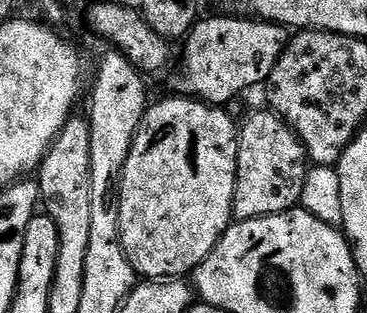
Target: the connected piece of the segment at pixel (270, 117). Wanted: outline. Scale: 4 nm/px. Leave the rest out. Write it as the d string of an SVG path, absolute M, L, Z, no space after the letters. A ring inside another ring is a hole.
M258 113L250 122L247 123L246 129L244 125L244 132L240 137L240 176L238 178L238 195L234 199L234 212L238 215L245 215L246 217L262 217L267 213L283 213L285 209L295 208L302 200L302 192L306 186L306 176L310 174L311 166L306 165L306 149L302 146L302 141L277 117L274 113Z

